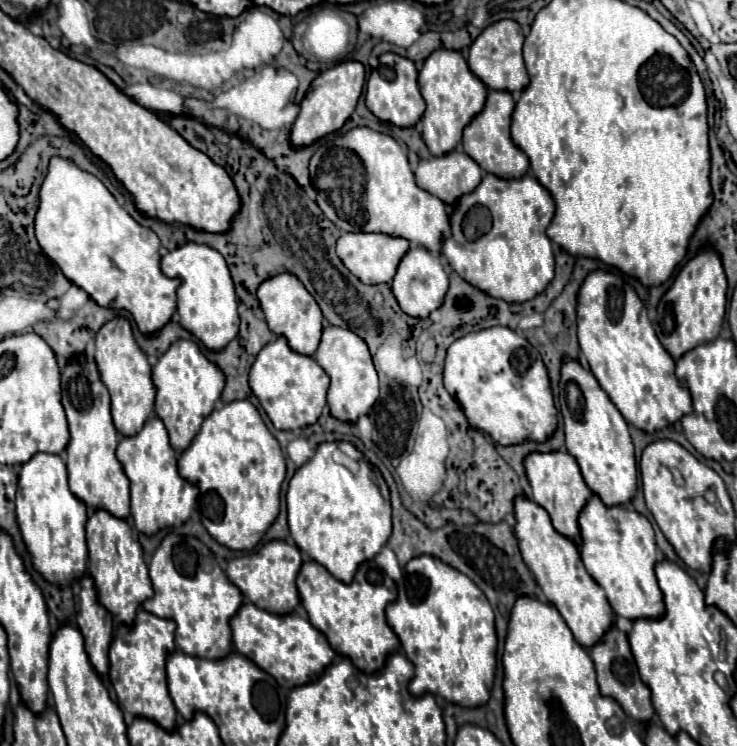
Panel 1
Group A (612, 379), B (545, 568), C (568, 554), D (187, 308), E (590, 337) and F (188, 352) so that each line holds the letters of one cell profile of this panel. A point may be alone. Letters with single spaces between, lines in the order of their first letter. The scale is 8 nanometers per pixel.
A E
B C
D
F

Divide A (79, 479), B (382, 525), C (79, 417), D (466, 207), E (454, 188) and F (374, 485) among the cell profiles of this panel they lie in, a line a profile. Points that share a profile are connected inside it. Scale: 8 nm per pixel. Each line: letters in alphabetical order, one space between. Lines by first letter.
A C
B F
D
E

